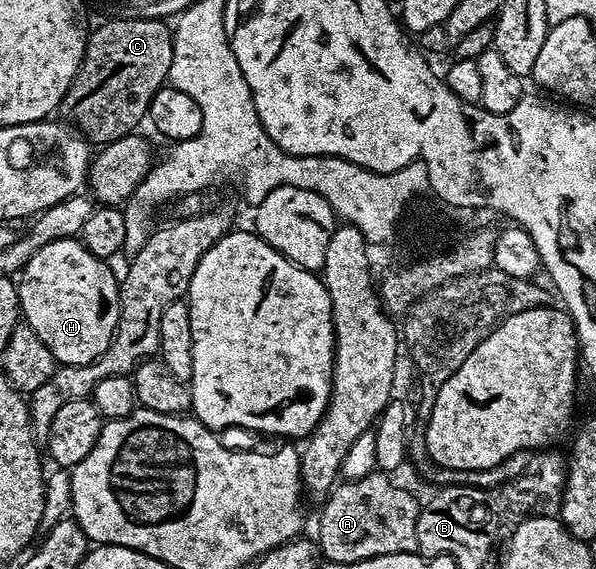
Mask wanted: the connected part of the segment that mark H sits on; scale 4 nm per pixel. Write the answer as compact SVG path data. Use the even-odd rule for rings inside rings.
M62 237L53 243L45 243L29 259L29 263L18 278L19 307L22 320L33 331L37 331L37 339L49 347L59 365L88 365L93 363L109 347L119 322L119 283L120 278L110 269L108 262L102 257L93 255L75 237Z

